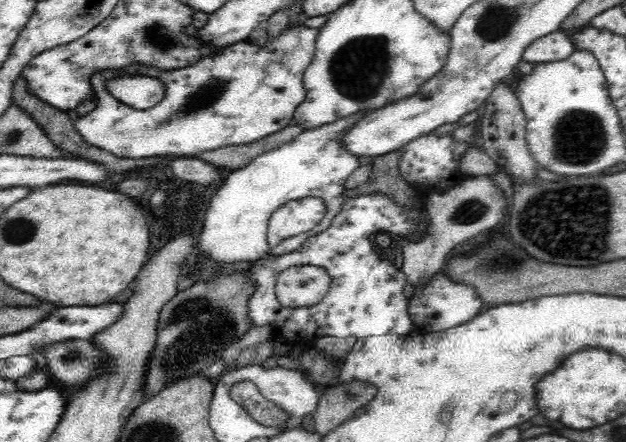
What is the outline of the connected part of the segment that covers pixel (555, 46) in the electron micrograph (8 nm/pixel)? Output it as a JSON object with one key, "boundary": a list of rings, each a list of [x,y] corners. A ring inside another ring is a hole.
{"boundary":[[[556,31],[556,33],[550,33],[550,35],[534,41],[532,45],[528,45],[522,61],[534,63],[534,65],[554,63],[554,61],[564,61],[566,57],[572,57],[574,53],[576,53],[576,47],[568,39],[568,35]]]}

